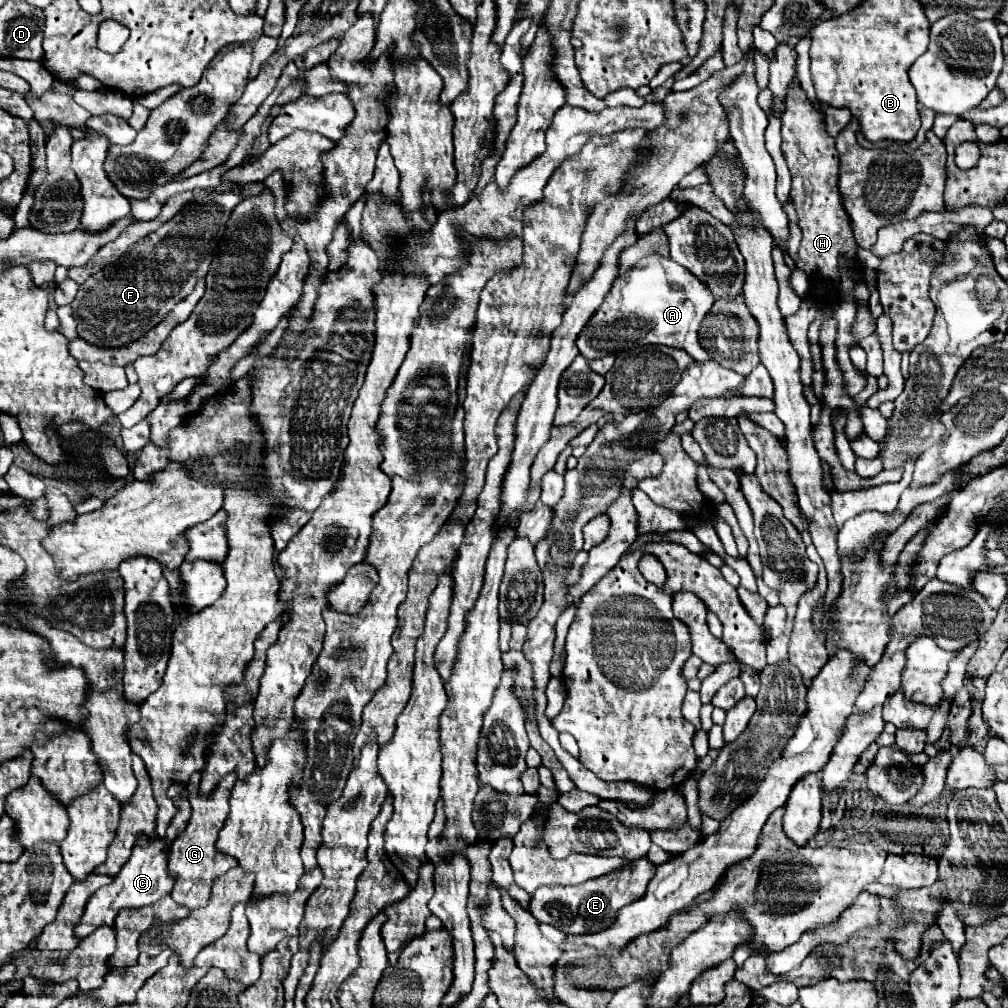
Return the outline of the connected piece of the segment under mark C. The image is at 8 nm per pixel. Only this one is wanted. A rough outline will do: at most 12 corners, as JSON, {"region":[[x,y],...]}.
{"region":[[138,836],[112,884],[90,896],[78,938],[172,890],[168,838]]}

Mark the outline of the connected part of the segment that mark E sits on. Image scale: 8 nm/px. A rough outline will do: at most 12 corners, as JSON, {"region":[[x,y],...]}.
{"region":[[646,860],[578,886],[540,886],[538,922],[564,934],[606,930],[646,892]]}

